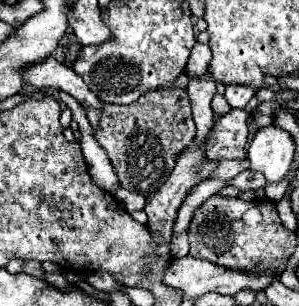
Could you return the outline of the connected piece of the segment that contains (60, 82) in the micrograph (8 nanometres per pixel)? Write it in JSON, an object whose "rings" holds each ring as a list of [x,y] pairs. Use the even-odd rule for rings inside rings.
{"rings":[[[47,58],[41,64],[33,64],[23,74],[27,84],[33,84],[37,88],[57,88],[67,94],[71,94],[75,100],[79,100],[85,108],[93,108],[97,112],[103,112],[103,102],[87,88],[83,78],[69,70],[65,64],[57,62],[55,58]]]}

